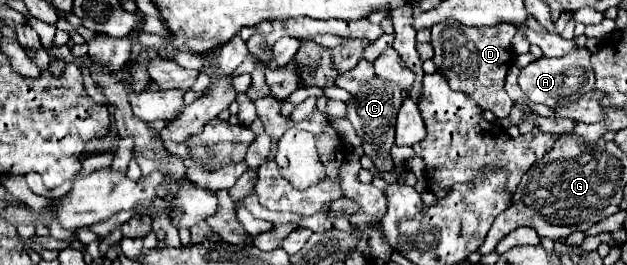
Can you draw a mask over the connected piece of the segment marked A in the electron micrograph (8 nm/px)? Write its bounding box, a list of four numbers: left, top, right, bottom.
[519,48,595,108]

